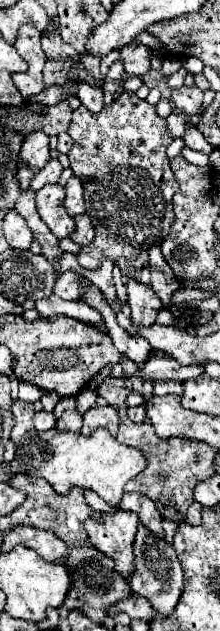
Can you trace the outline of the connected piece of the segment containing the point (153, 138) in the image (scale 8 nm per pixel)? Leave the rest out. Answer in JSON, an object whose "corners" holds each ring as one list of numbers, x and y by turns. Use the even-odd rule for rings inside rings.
{"corners":[[121,92,111,106,103,108,99,114,91,114,85,106,79,106,73,112,69,126,69,136,73,138,73,148,69,150,71,170,83,182,87,216,91,218,97,236,91,244,83,246,77,262,85,270,97,270,101,260,119,258,135,260,141,252,147,252,151,246,161,246,169,234,173,222,173,204,171,198,177,192,177,180,171,172,169,158,165,154,171,144,171,136,165,128,165,120,155,114,155,106,147,104,133,92]]}

